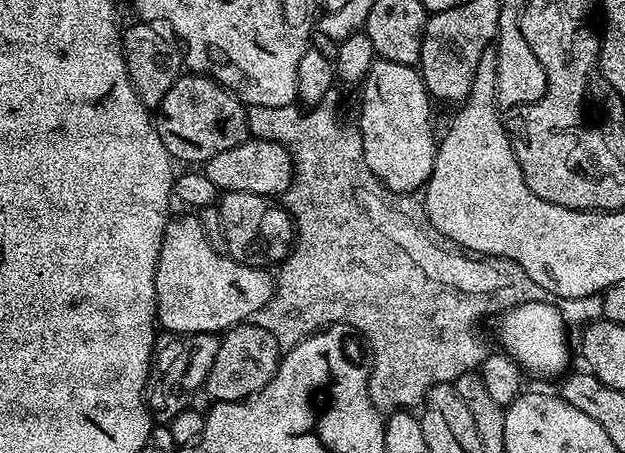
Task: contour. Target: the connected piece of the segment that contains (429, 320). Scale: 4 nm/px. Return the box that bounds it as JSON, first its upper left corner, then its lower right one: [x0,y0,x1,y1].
[248,102,547,409]

